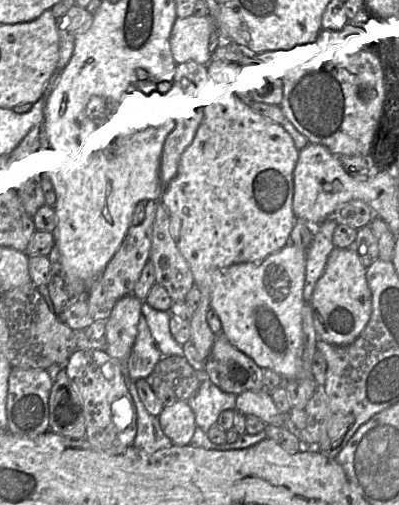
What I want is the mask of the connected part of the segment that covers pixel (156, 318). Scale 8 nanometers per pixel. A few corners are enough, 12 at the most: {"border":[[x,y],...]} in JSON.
{"border":[[142,301],[156,345],[163,356],[184,356],[170,332],[169,311]]}

